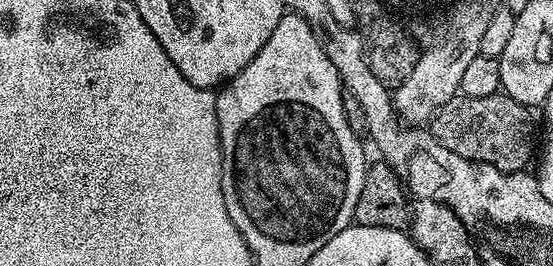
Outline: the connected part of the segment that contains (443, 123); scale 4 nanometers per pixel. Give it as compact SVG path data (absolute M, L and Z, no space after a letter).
M504 92L483 99L469 99L459 94L439 111L433 122L433 132L439 144L458 157L493 165L502 172L520 172L535 156L533 148L537 146L537 124L536 121L534 124L532 116L526 105L509 98Z

